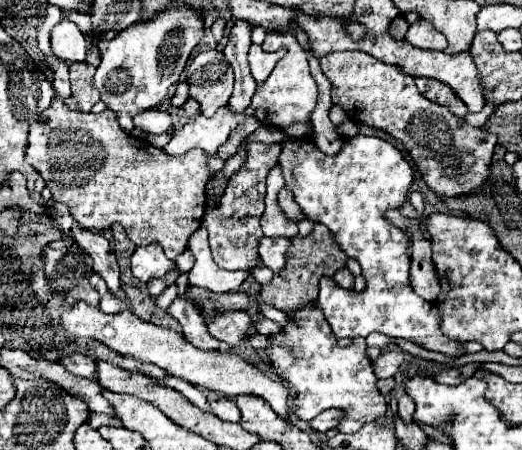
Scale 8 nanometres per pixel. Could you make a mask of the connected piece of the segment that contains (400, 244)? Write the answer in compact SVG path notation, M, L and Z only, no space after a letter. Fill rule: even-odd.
M355 135L345 139L345 147L339 155L329 157L321 153L313 141L309 139L293 139L287 137L283 141L283 153L279 157L285 187L293 191L295 201L299 203L303 215L313 223L323 223L333 233L333 239L343 249L347 257L353 257L363 267L363 277L367 281L367 289L363 293L341 289L333 283L333 279L321 279L317 305L325 313L325 319L335 335L335 339L343 337L367 337L369 333L377 331L389 337L403 337L415 345L425 347L427 351L437 351L449 357L461 357L465 355L465 349L461 343L445 337L441 333L441 315L435 303L429 303L413 293L409 285L409 239L403 237L403 231L393 227L383 213L389 209L403 207L403 201L407 197L409 185L413 181L413 169L403 159L403 155L387 141L379 137L367 137L367 135Z

